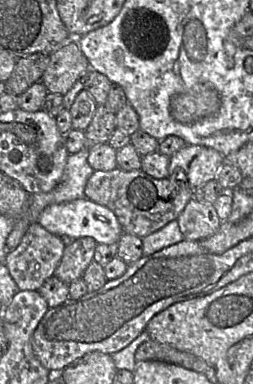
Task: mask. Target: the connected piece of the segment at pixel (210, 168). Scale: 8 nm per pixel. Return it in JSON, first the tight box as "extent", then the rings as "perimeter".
{"extent":[169,145,225,190],"perimeter":[[[186,145],[170,157],[169,177],[184,181],[192,190],[217,177],[225,157],[217,150]]]}

